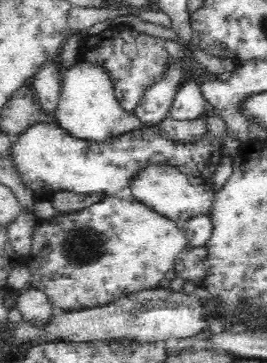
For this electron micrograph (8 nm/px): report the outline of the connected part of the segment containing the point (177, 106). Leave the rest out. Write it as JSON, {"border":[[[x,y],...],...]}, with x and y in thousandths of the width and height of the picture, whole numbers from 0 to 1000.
{"border":[[[730,218],[682,220],[652,264],[633,322],[670,331],[723,331],[775,320],[787,300],[760,237]]]}

